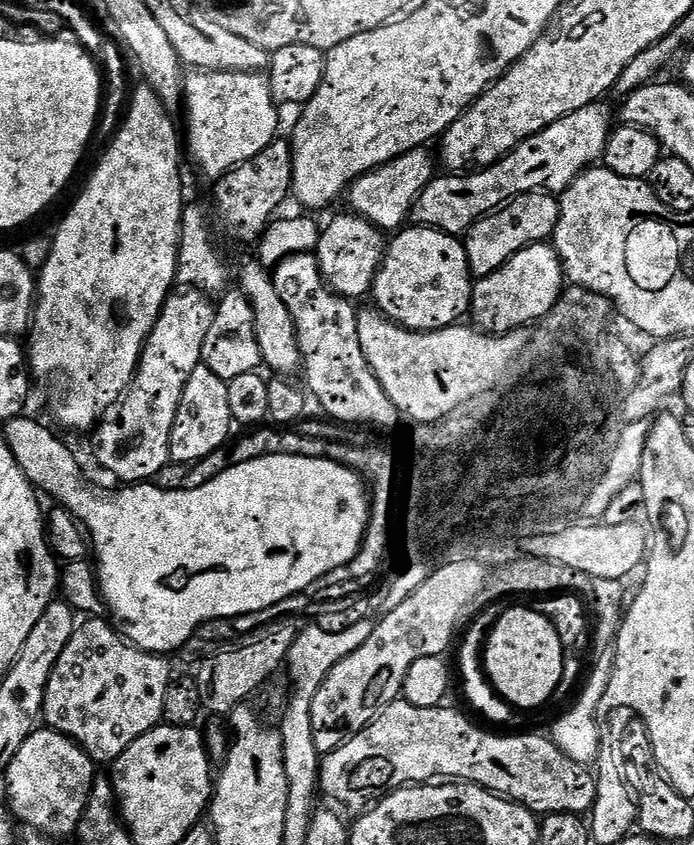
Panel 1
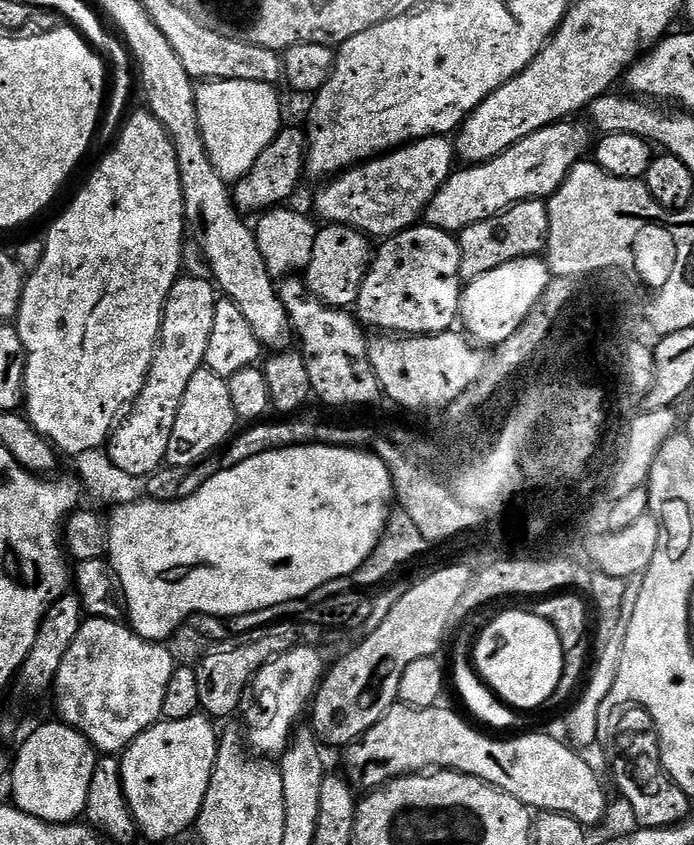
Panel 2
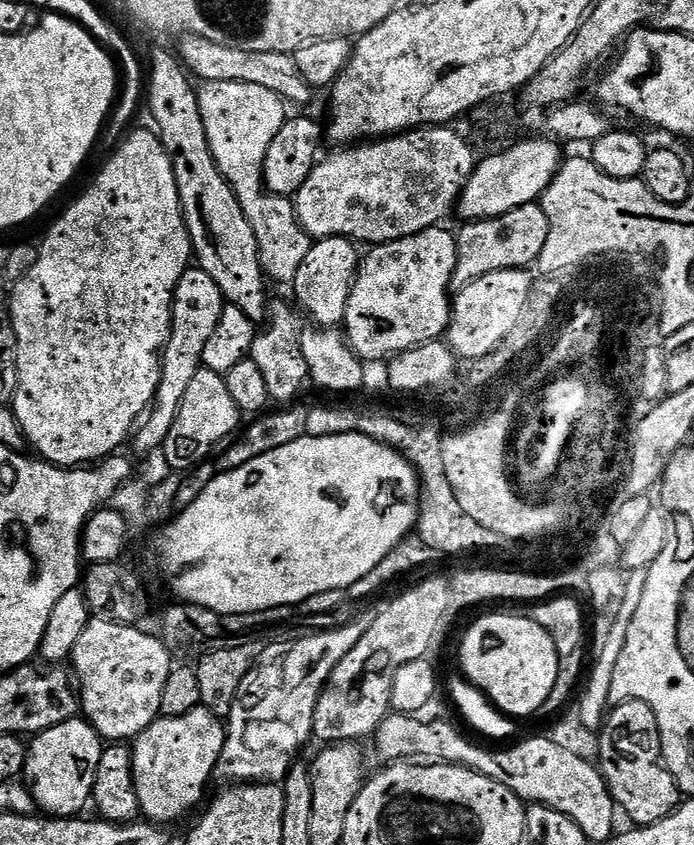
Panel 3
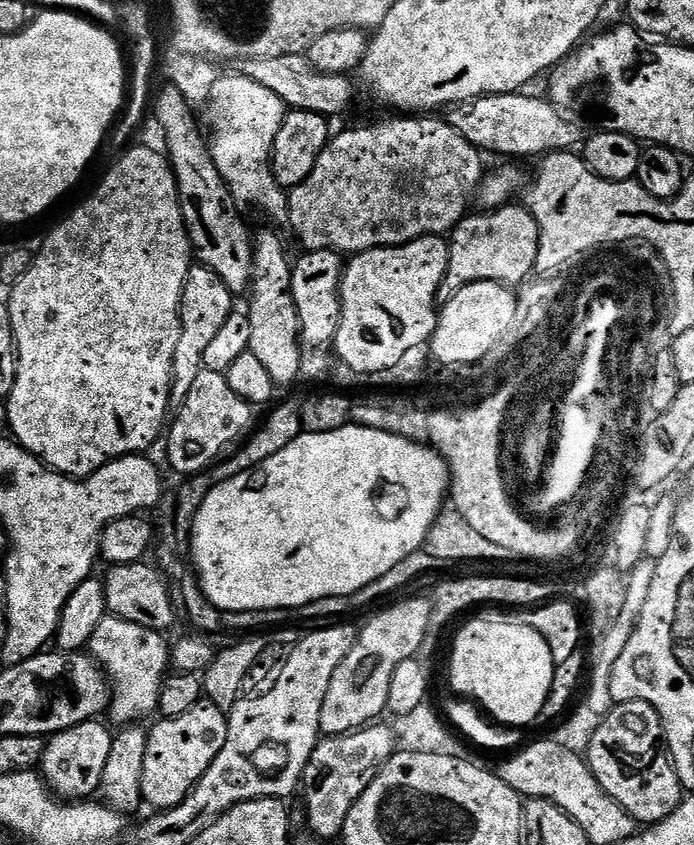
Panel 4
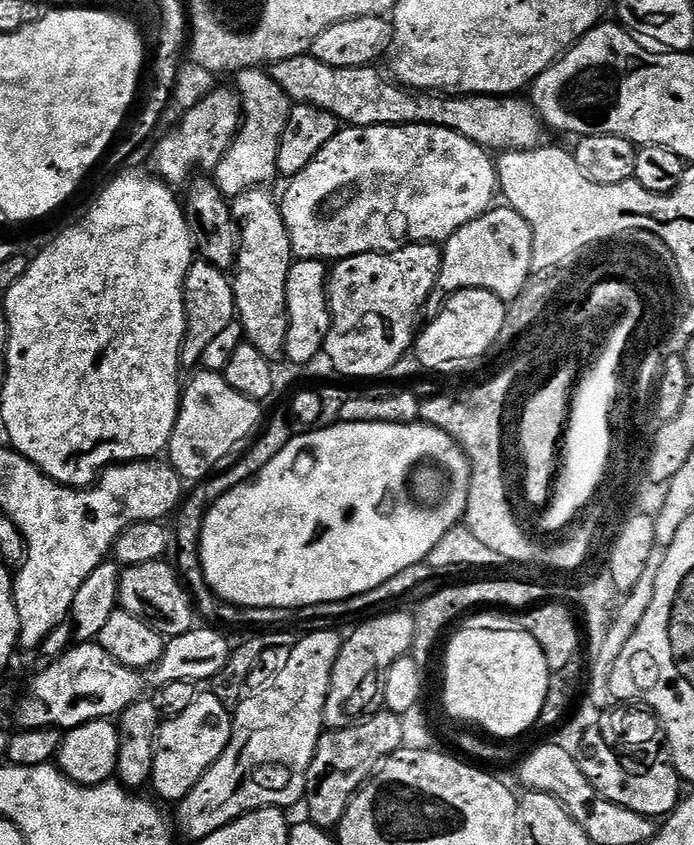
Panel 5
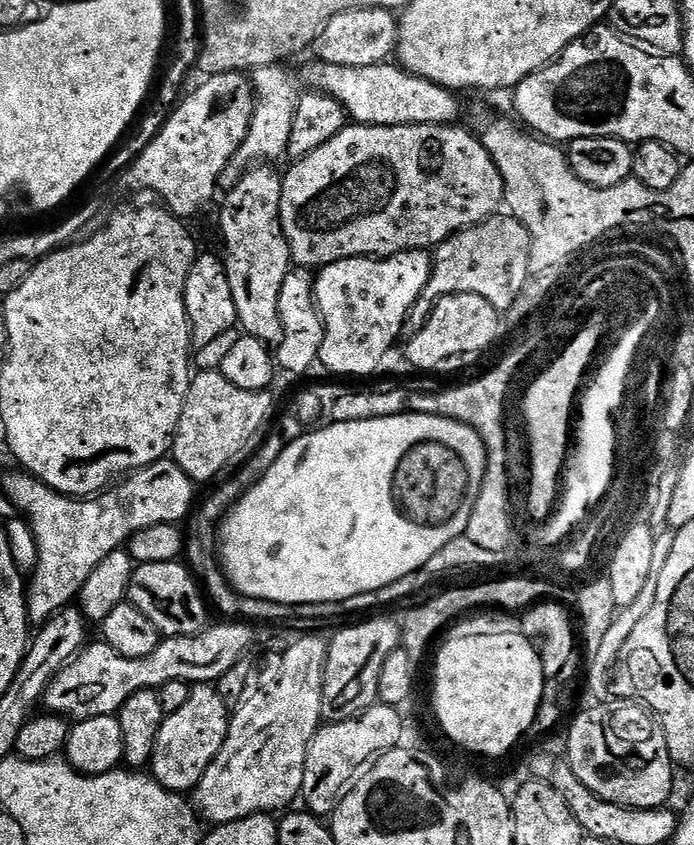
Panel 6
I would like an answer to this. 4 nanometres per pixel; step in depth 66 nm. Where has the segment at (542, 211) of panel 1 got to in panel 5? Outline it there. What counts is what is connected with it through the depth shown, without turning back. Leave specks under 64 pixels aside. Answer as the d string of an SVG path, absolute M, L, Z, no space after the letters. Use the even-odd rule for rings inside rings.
M493 206L486 214L466 222L445 240L440 254L440 273L436 279L437 289L444 294L462 290L490 290L498 298L510 302L522 294L526 282L534 274L534 234L530 222L518 214L518 210L507 206Z

